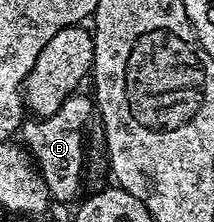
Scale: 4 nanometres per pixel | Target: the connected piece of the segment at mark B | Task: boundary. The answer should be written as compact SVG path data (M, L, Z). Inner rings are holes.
M75 91L55 114L23 120L20 141L42 173L51 198L55 202L70 201L82 189L82 168L86 165L86 137L82 128L90 121L96 105L82 91Z

